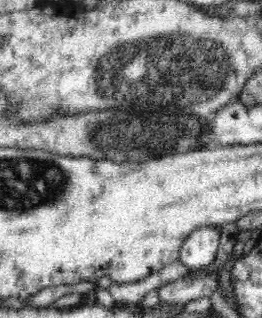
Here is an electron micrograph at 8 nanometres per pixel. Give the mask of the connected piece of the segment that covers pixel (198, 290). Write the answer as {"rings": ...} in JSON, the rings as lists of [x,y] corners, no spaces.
{"rings":[[[218,276],[211,277],[181,277],[176,281],[158,286],[160,301],[186,302],[196,301],[210,296],[219,283]]]}

